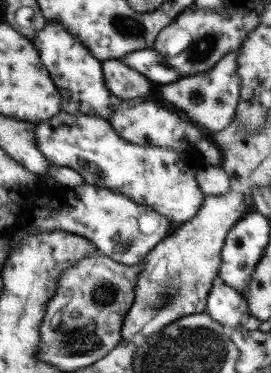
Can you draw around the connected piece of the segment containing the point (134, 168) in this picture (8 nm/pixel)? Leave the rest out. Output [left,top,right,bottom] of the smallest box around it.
[34,111,206,224]

